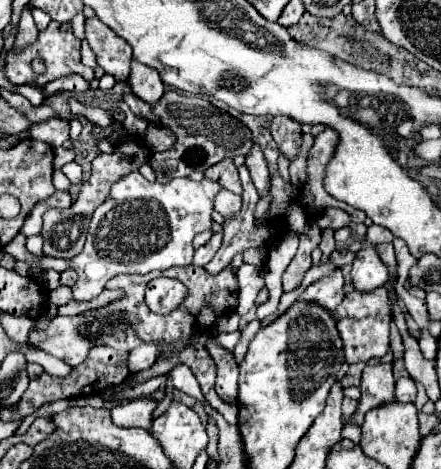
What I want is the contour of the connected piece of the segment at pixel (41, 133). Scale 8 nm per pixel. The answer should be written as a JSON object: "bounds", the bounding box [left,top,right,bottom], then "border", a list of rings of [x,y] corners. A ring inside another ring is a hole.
{"bounds":[30,118,68,148],"border":[[[50,118],[40,124],[32,124],[30,128],[32,138],[38,142],[44,142],[52,148],[62,146],[68,140],[68,120],[64,118]]]}

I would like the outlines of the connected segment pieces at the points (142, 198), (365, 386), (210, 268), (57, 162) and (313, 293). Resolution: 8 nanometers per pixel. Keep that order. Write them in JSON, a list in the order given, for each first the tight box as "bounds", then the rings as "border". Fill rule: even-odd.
[{"bounds":[70,172,220,302],"border":[[[132,172],[120,178],[112,186],[106,202],[94,210],[84,250],[70,260],[70,268],[78,272],[78,280],[72,286],[72,300],[88,302],[96,298],[104,290],[104,284],[118,274],[148,274],[154,270],[168,270],[172,266],[190,266],[194,256],[192,240],[196,234],[210,230],[214,196],[218,192],[220,184],[214,184],[206,178],[200,182],[190,178],[174,178],[166,184],[148,182],[140,172]]]},{"bounds":[352,364,394,426],"border":[[[366,364],[362,372],[362,398],[358,404],[358,410],[354,412],[352,420],[356,426],[362,426],[364,414],[382,406],[394,402],[394,378],[392,378],[392,364]]]},{"bounds":[204,166,277,276],"border":[[[240,166],[240,180],[244,186],[242,192],[242,208],[240,212],[236,212],[234,216],[228,216],[224,220],[224,242],[222,248],[218,250],[218,254],[204,266],[206,274],[216,276],[218,272],[222,272],[222,268],[226,268],[232,258],[248,248],[256,248],[256,246],[272,246],[277,235],[269,226],[257,227],[254,224],[254,208],[258,202],[258,192],[254,188],[254,182],[250,180],[248,168]]]},{"bounds":[53,147,76,170],"border":[[[64,147],[55,149],[54,151],[54,160],[53,166],[54,170],[61,169],[62,166],[74,160],[76,154],[74,149],[71,148],[70,150],[65,149]]]},{"bounds":[300,270,344,312],"border":[[[336,270],[334,274],[330,274],[328,278],[308,286],[302,294],[300,294],[300,302],[314,302],[322,308],[326,308],[328,312],[332,312],[342,300],[344,300],[344,278],[342,278],[342,270]]]}]

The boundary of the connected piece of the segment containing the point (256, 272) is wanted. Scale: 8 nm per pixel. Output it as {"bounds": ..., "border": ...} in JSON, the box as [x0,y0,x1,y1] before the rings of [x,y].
{"bounds":[236,264,264,316],"border":[[[242,264],[240,270],[236,272],[238,276],[238,308],[236,312],[240,316],[244,316],[256,300],[256,294],[260,292],[260,288],[264,286],[264,276],[262,270],[250,264]]]}

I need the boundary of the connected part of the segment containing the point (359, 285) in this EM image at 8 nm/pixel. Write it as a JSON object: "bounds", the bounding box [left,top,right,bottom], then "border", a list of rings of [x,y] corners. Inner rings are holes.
{"bounds":[352,246,388,292],"border":[[[364,246],[352,268],[352,284],[358,292],[372,292],[380,286],[384,286],[388,280],[388,268],[382,264],[382,260],[376,254],[374,246]]]}

